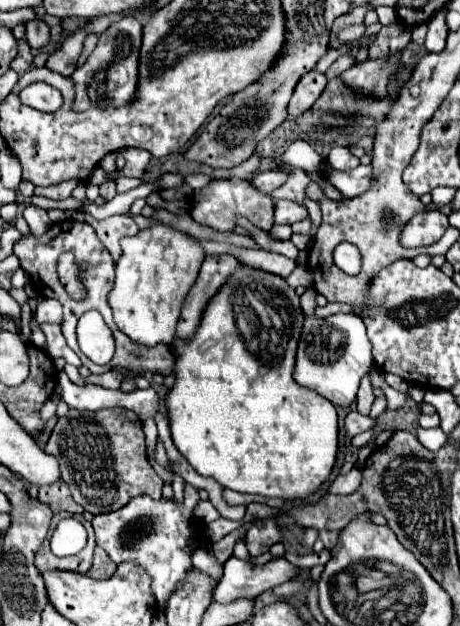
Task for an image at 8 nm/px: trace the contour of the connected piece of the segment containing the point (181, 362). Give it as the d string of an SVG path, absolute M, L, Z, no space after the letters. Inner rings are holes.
M238 266L236 272L226 280L222 292L206 304L206 312L202 312L202 320L194 332L192 340L172 340L174 352L174 386L166 394L166 410L170 420L170 432L180 454L192 464L192 468L202 476L216 478L224 488L248 494L262 494L274 498L306 498L310 492L318 490L320 484L330 476L330 470L336 460L338 450L338 416L336 408L330 400L324 400L320 394L302 388L294 382L292 372L296 364L296 348L302 332L304 312L300 308L300 298L296 290L282 278L270 272L262 272L254 266ZM242 280L250 280L262 284L266 290L276 288L286 296L286 304L280 304L280 312L274 316L284 316L284 348L280 344L272 344L272 350L258 350L258 354L250 354L242 342L242 336L234 322L232 312L232 284L240 284Z

